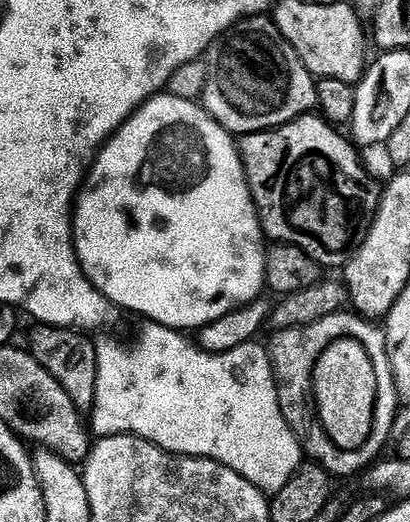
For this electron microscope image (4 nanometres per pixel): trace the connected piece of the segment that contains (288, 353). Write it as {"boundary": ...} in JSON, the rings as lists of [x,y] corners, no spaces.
{"boundary":[[[343,311],[324,315],[316,323],[308,323],[304,327],[280,329],[273,334],[275,337],[268,344],[270,365],[274,368],[274,379],[278,383],[278,402],[280,411],[294,432],[294,438],[302,446],[303,454],[311,462],[324,466],[335,478],[348,477],[352,473],[373,464],[378,458],[378,452],[385,445],[386,440],[391,440],[394,424],[390,422],[390,413],[386,417],[374,417],[378,422],[378,429],[371,427],[371,434],[358,450],[341,450],[325,433],[325,428],[319,421],[316,412],[313,391],[313,369],[321,353],[336,340],[354,338],[366,349],[368,355],[372,353],[390,353],[386,346],[386,331],[381,324],[367,319],[354,311]]]}

